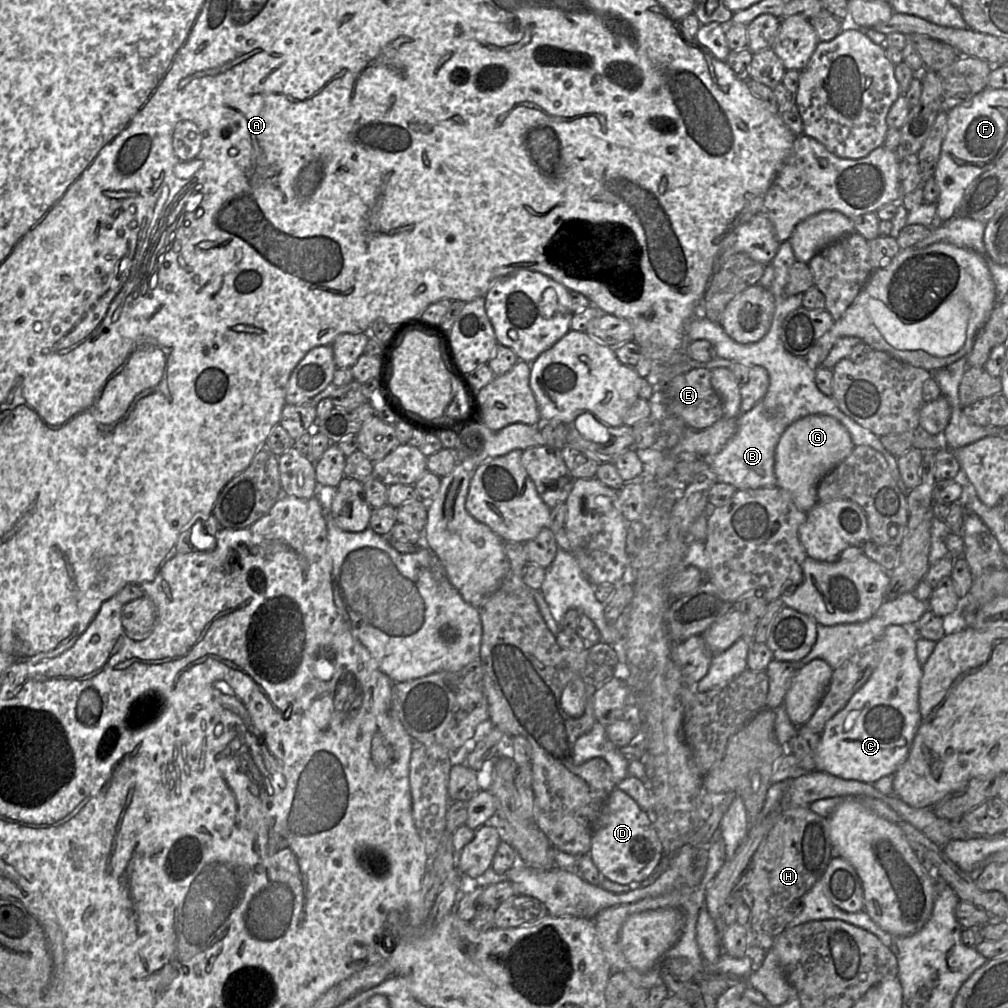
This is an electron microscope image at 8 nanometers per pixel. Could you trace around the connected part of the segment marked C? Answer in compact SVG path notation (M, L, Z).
M899 625L888 626L880 637L880 660L876 668L865 682L865 684L850 698L847 704L837 712L824 726L820 734L820 741L815 753L815 769L819 772L826 772L845 780L856 780L864 783L873 784L878 779L893 775L906 760L915 733L920 723L919 713L919 685L922 677L922 665L919 664L916 656L915 633L912 628Z

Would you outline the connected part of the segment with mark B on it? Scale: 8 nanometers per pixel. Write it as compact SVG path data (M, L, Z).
M786 240L780 243L771 262L774 269L774 279L769 288L775 300L775 311L768 332L758 342L747 344L735 342L720 324L710 321L701 313L690 320L686 326L687 343L694 340L707 340L714 347L717 358L724 358L748 367L762 366L769 375L769 386L765 396L751 410L737 417L737 430L734 436L717 454L709 458L709 467L715 473L717 482L730 484L736 490L776 486L775 448L781 435L788 426L798 419L812 414L823 414L834 417L846 428L854 446L868 446L882 454L898 487L902 491L906 491L900 478L898 457L885 449L879 436L863 428L844 414L831 396L821 393L815 384L815 369L808 366L804 357L792 355L783 346L780 338L783 321L789 313L802 306L804 294L798 293L791 296L785 294L788 274L795 261L790 241Z

